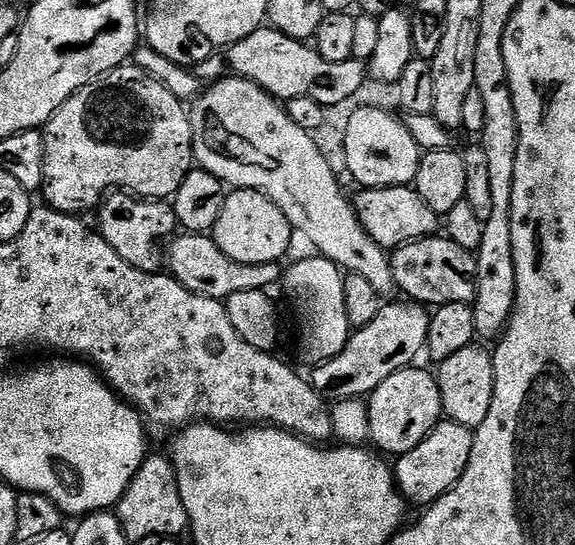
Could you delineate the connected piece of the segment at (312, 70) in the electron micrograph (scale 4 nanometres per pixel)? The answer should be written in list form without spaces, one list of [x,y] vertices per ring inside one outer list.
[[[272,27],[251,31],[247,39],[224,46],[223,52],[213,51],[210,57],[200,61],[201,58],[191,69],[198,81],[212,83],[220,81],[226,74],[242,77],[282,103],[291,99],[315,99],[315,103],[330,107],[350,98],[367,80],[366,62],[351,60],[347,63],[331,63],[323,59],[323,55],[319,55],[312,44],[291,39]]]

